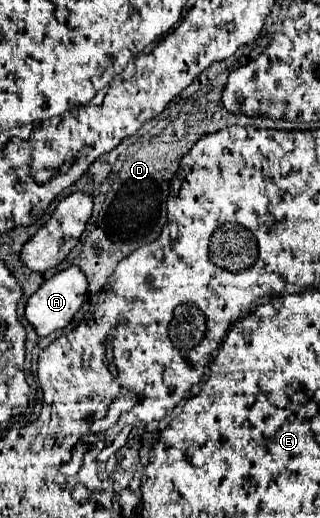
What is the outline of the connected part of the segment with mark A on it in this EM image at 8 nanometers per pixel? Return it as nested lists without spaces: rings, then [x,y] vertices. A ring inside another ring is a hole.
[[[70,265],[58,271],[54,277],[50,277],[26,303],[26,319],[36,329],[38,337],[46,337],[56,329],[64,329],[86,301],[86,289],[88,289],[86,275],[76,265]]]

